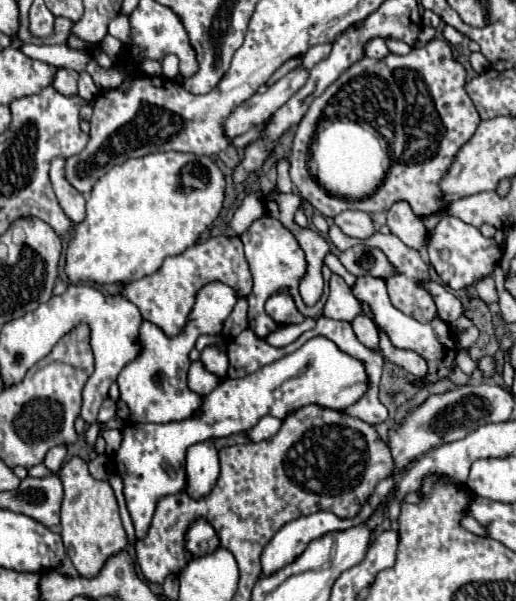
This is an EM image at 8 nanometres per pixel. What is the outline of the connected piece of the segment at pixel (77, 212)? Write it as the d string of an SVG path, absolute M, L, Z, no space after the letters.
M53 158L51 160L51 170L49 170L51 184L53 184L53 190L57 194L57 200L59 200L59 206L63 208L63 212L69 216L69 220L73 224L79 224L85 218L85 196L79 194L63 178L63 166L65 166L63 158Z

